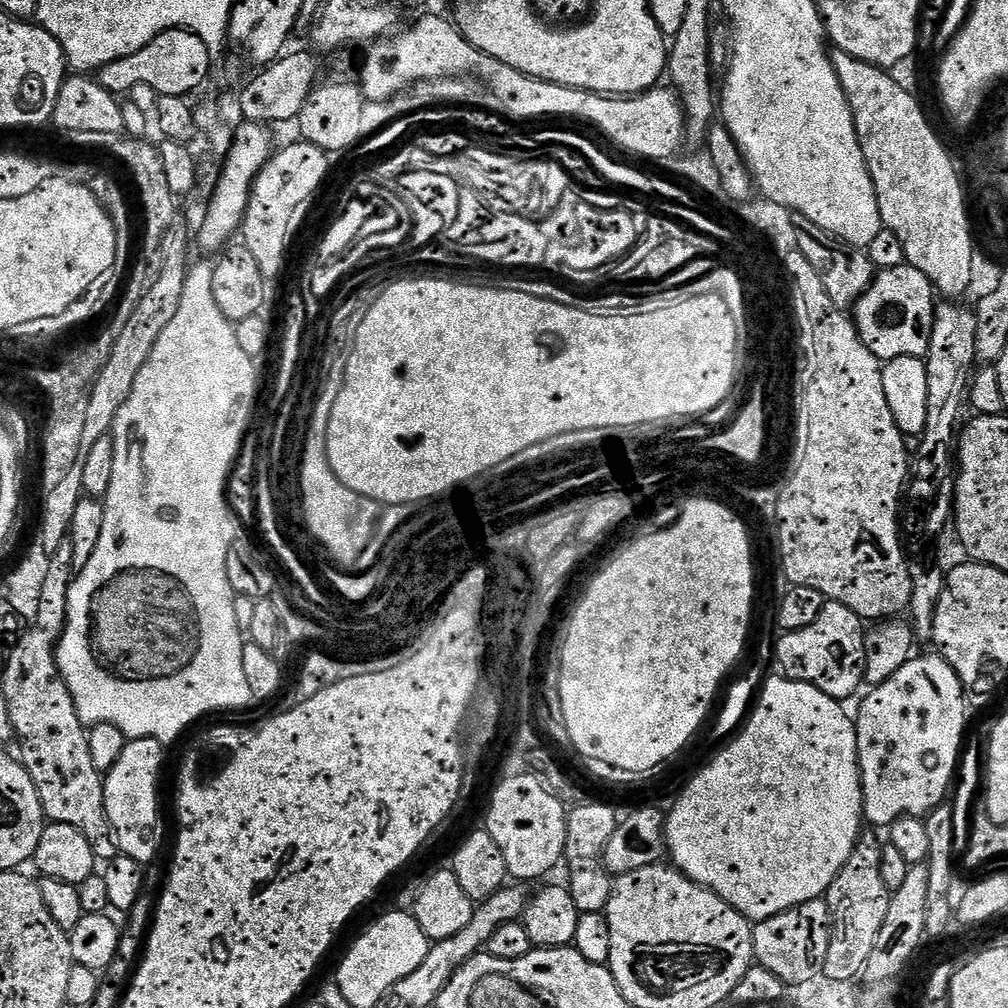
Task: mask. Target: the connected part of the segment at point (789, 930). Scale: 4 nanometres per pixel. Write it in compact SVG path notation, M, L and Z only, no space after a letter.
M827 899L811 900L797 908L786 910L774 918L759 921L753 927L755 963L770 970L786 986L797 986L810 982L822 968L826 938L832 934L832 911L828 908Z

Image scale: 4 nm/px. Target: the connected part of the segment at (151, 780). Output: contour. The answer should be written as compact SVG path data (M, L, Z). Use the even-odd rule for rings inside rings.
M128 740L122 754L104 776L106 814L123 855L148 866L164 844L164 824L160 821L160 771L164 768L165 745L158 740Z

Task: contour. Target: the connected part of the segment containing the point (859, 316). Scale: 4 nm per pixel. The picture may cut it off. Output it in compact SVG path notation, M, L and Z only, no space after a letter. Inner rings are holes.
M907 262L896 268L885 268L875 273L872 285L854 305L856 333L870 354L874 354L881 362L907 356L924 358L930 346L937 305L932 284L922 270Z

